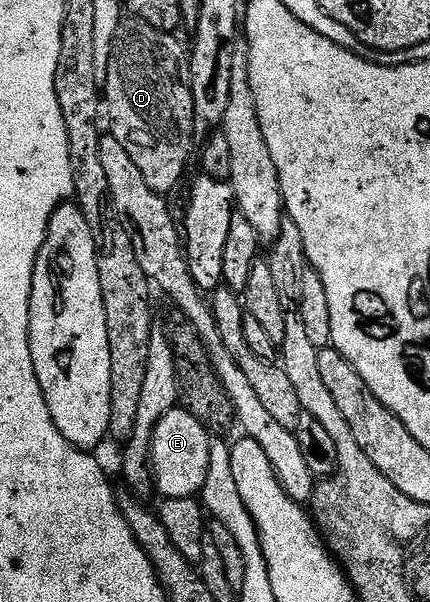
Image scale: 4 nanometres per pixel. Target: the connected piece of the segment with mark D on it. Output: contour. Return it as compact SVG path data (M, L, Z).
M131 16L116 26L116 35L112 38L112 51L108 54L108 75L102 78L102 102L106 107L106 122L110 125L110 133L122 148L126 148L130 160L138 172L142 172L142 180L154 192L168 196L171 190L184 178L184 169L188 166L188 157L193 157L192 138L194 139L194 100L190 92L189 51L176 39L175 33L158 28L150 28L142 20Z

